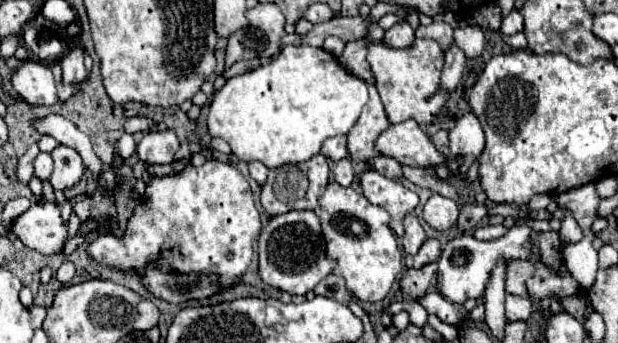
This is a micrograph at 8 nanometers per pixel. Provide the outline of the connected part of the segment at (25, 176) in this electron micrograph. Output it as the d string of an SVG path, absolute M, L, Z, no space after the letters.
M33 143L27 149L27 153L17 161L17 181L21 185L29 185L29 181L33 179L33 161L35 161L37 153L39 153L39 147L37 147L37 143Z

